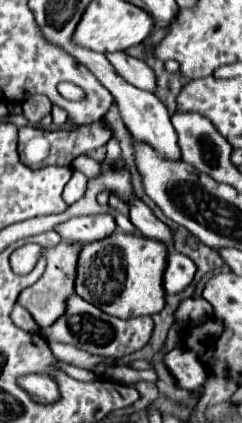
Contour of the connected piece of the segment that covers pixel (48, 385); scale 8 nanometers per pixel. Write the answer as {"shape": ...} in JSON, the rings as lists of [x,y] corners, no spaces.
{"shape":[[[43,374],[23,376],[23,378],[19,378],[19,386],[23,386],[35,398],[35,401],[41,404],[49,404],[59,400],[59,392],[57,392],[55,382]]]}

